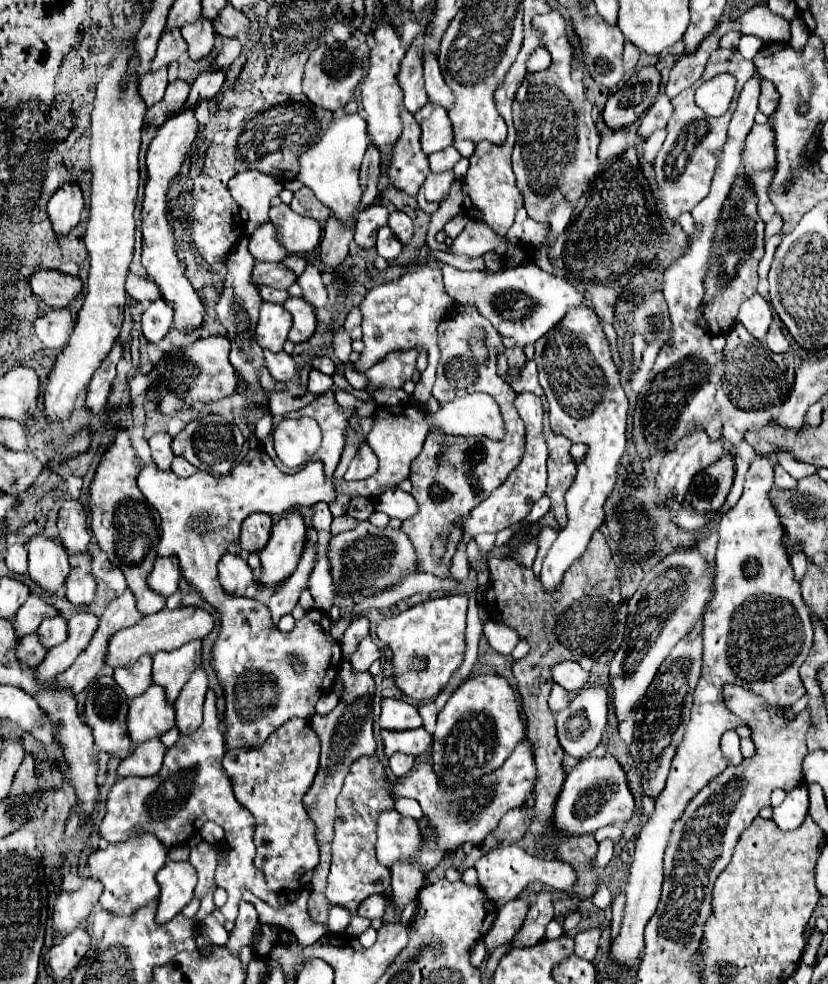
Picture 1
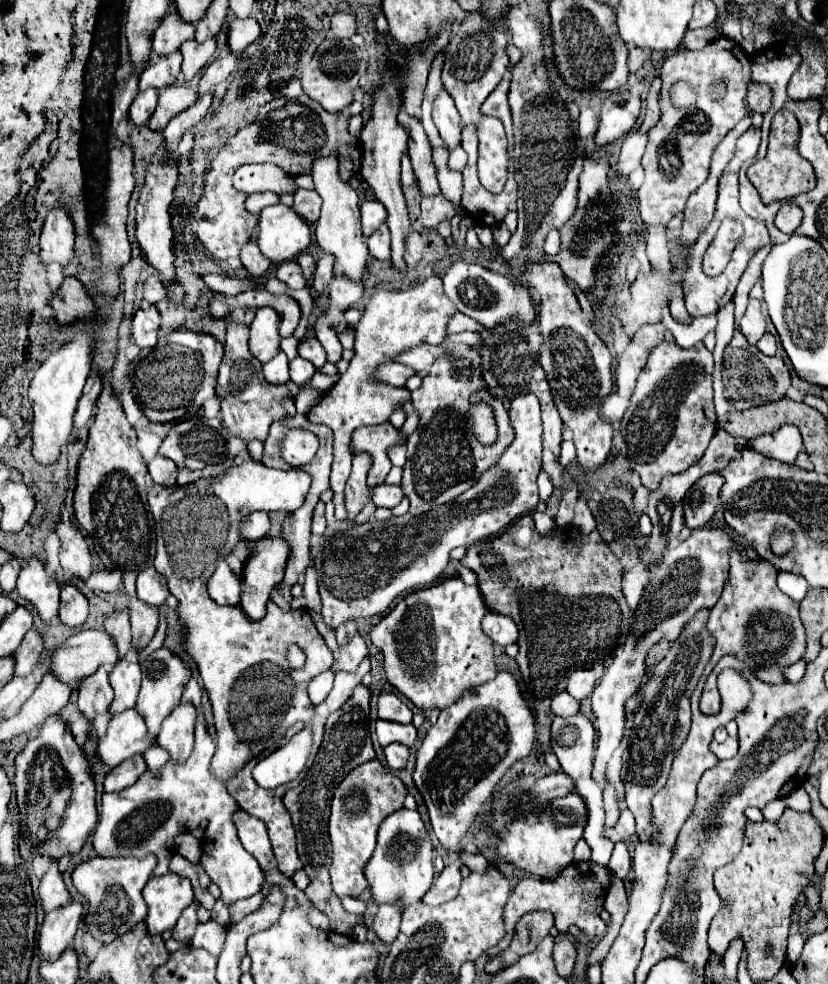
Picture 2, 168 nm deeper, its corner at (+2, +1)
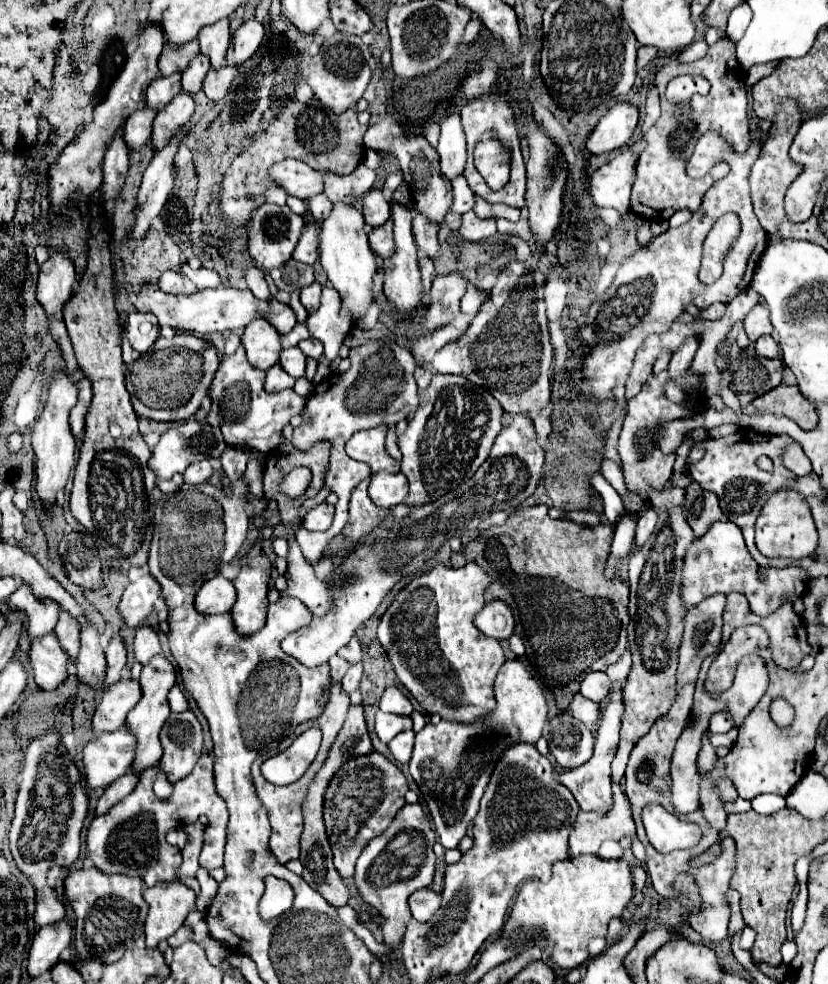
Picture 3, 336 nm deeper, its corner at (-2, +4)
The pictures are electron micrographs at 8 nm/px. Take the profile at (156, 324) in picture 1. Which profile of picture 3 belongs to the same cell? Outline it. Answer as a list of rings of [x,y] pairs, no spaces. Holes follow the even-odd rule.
[[[131,312],[127,316],[127,326],[125,326],[125,336],[131,342],[133,350],[137,352],[147,352],[153,342],[159,338],[159,324],[153,314],[139,314]]]

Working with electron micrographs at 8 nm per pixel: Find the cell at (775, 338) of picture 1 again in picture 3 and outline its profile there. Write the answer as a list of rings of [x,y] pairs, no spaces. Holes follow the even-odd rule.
[[[761,336],[755,342],[755,352],[763,358],[779,358],[779,346],[773,336]]]

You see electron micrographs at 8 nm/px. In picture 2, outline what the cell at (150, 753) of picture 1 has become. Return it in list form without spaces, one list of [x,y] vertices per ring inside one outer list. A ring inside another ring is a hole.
[[[133,755],[127,761],[123,761],[121,765],[113,767],[107,777],[105,777],[105,791],[117,791],[117,789],[125,789],[129,785],[133,785],[137,781],[139,775],[143,775],[147,771],[147,763],[143,759],[143,755]]]

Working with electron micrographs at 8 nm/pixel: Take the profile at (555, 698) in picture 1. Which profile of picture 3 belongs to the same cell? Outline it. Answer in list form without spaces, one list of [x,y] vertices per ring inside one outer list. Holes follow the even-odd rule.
[[[577,694],[577,696],[573,698],[573,702],[569,704],[567,710],[569,710],[571,716],[575,716],[579,722],[583,722],[583,724],[589,726],[589,728],[599,722],[599,704],[583,698],[581,694]]]

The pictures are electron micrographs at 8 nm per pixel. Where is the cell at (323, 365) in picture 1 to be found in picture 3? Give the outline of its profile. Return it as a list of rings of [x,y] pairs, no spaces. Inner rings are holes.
[[[315,338],[301,340],[297,346],[299,346],[299,348],[301,348],[301,352],[303,352],[305,356],[309,356],[309,358],[319,360],[319,358],[323,356],[323,344],[321,344],[321,342],[315,342]]]

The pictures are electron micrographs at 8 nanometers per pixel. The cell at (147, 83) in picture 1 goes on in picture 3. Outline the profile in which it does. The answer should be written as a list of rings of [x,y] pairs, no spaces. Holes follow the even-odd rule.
[[[141,108],[133,114],[133,118],[127,118],[125,128],[123,128],[123,140],[127,142],[127,148],[131,152],[147,144],[147,140],[151,138],[151,126],[153,126],[155,116],[157,116],[155,110]]]

